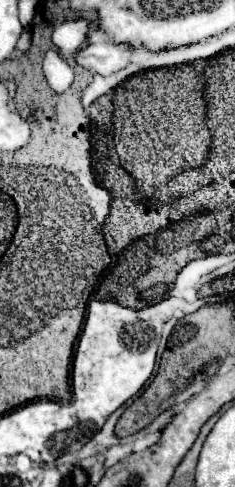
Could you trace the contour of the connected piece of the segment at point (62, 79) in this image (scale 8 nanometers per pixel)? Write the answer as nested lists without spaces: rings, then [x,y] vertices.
[[[54,50],[43,59],[43,73],[54,92],[64,92],[70,86],[70,64]]]

